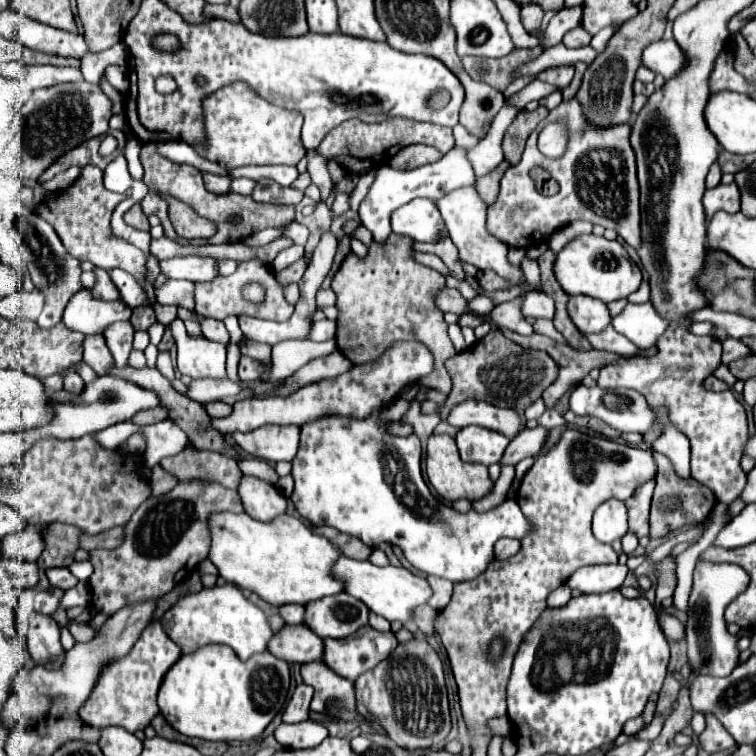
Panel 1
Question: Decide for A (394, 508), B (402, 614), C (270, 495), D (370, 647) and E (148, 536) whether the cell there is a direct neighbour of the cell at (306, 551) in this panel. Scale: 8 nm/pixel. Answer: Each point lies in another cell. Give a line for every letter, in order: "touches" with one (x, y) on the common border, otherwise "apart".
A: touches (304, 520)
B: touches (333, 575)
C: touches (263, 520)
D: apart
E: touches (209, 527)

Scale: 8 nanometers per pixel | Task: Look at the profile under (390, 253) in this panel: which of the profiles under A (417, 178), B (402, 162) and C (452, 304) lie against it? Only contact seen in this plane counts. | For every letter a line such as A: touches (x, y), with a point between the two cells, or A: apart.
A: touches (383, 242)
B: apart
C: touches (437, 304)

